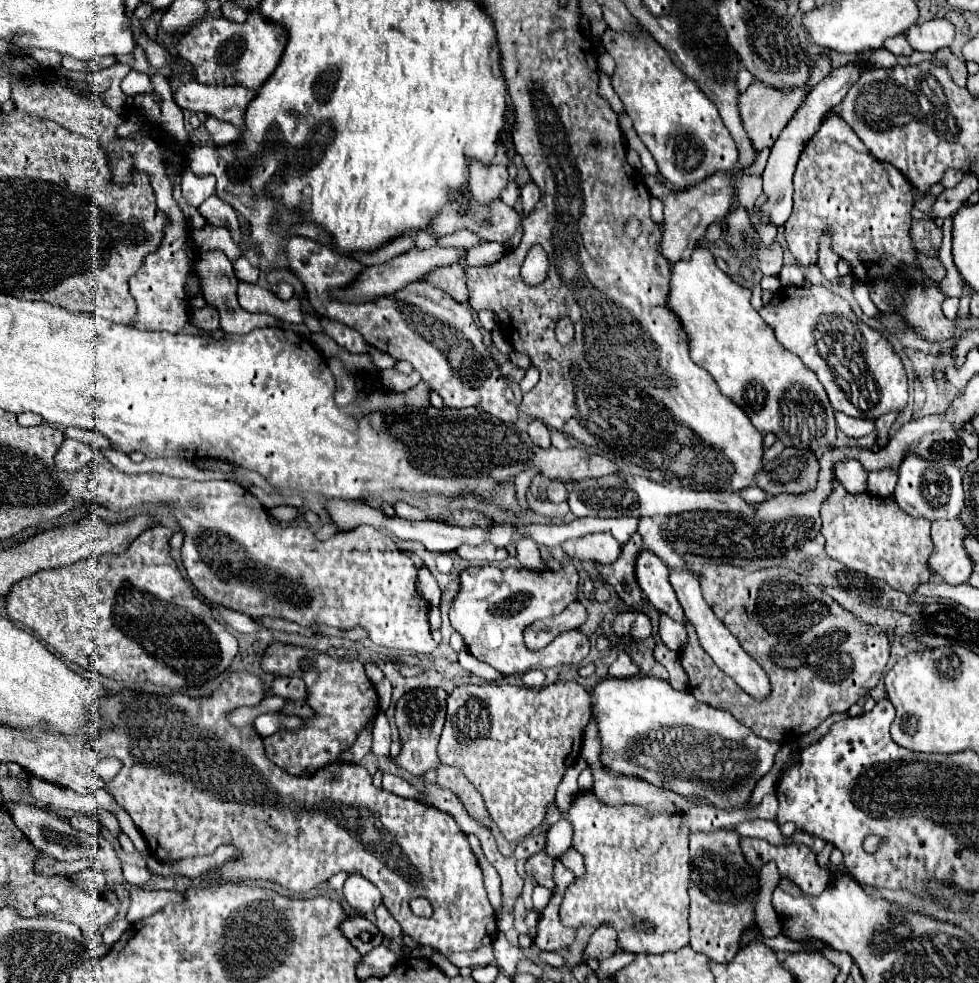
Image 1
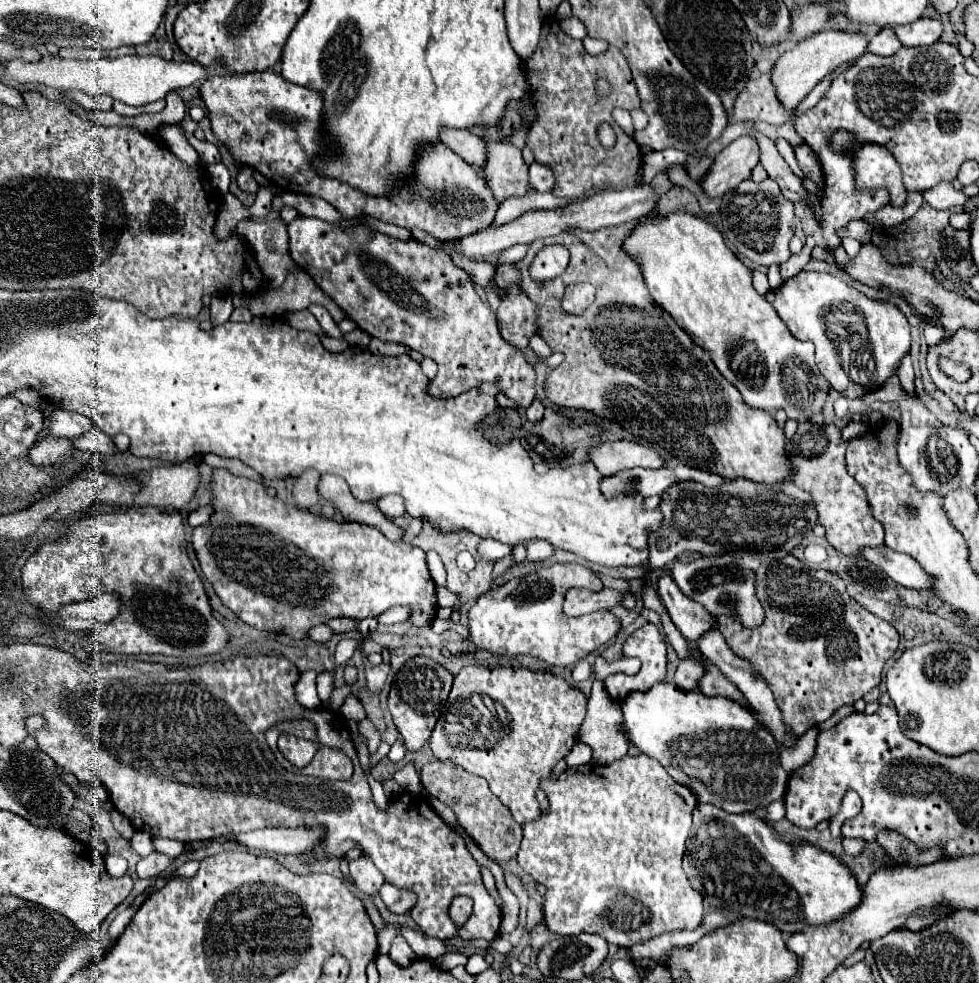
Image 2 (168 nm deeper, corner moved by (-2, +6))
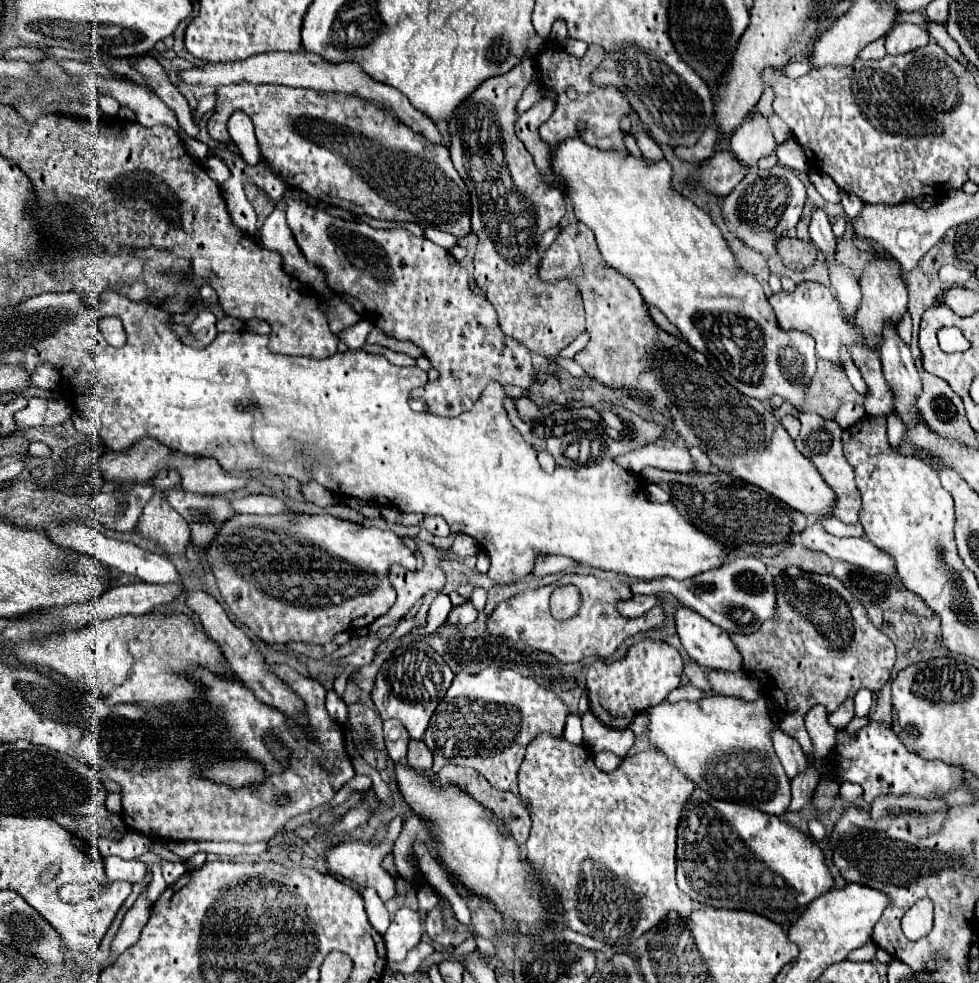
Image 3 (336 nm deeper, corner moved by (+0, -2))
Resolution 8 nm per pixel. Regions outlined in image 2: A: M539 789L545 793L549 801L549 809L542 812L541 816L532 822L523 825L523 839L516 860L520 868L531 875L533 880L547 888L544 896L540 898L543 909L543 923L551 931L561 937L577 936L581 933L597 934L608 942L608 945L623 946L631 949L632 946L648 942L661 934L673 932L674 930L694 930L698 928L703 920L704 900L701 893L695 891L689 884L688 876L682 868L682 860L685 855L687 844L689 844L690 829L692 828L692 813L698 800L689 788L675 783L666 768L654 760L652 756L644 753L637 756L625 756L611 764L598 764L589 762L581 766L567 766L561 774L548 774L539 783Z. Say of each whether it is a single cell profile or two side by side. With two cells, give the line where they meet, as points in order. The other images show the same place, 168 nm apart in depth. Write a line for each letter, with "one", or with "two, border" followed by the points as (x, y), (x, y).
A: one

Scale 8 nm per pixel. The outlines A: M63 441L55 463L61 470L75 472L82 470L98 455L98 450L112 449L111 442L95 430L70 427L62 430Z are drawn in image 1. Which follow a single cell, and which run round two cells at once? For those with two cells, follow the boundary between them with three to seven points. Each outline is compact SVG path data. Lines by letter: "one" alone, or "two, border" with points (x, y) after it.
A: two, border (63, 439), (79, 439), (91, 445), (97, 451)

